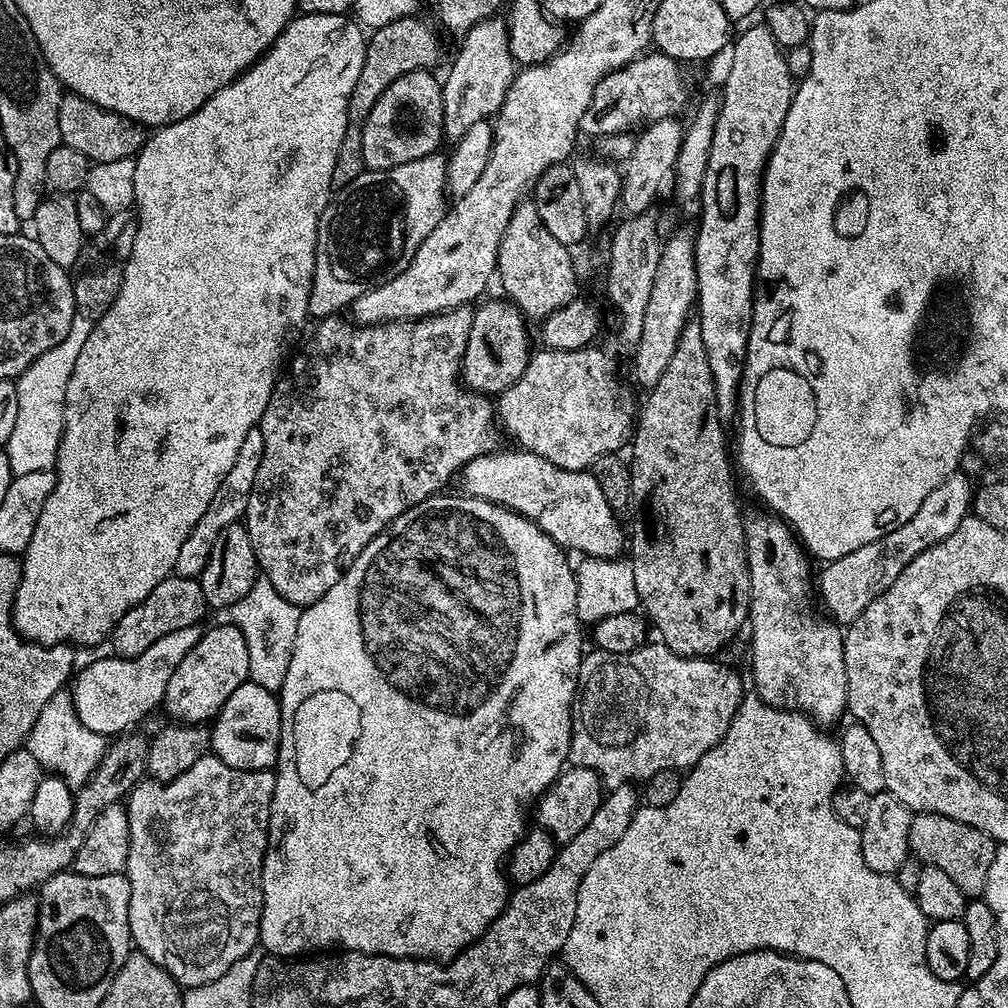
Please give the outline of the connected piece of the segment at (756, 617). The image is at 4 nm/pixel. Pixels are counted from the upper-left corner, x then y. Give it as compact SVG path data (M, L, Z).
M767 510L759 511L752 517L749 515L744 522L752 595L748 615L752 628L752 680L756 683L754 692L768 705L801 711L819 725L829 726L847 711L844 632L837 621L823 615L816 616L812 609L814 572L808 569L810 557L792 527Z

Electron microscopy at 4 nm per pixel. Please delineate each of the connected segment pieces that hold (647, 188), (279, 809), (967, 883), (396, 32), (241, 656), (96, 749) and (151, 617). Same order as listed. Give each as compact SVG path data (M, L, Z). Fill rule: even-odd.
M667 116L661 120L654 120L643 129L641 136L635 137L636 145L622 164L622 183L620 186L619 207L625 217L635 217L640 212L647 212L650 205L660 192L664 183L669 183L673 175L678 154L682 150L684 141L683 123L679 119Z
M437 494L437 495L434 495L434 496L431 496L431 497L430 497L430 498L429 498L429 500L423 500L423 501L422 501L422 502L418 502L418 503L417 503L417 504L416 504L416 507L414 507L414 508L411 508L411 509L410 509L410 510L406 510L406 511L405 511L405 512L403 512L403 513L402 513L402 514L401 514L401 515L400 515L400 516L399 516L399 517L398 517L398 518L394 518L394 522L393 522L393 523L392 523L392 524L391 524L391 525L390 525L390 526L389 526L389 527L386 527L386 528L384 528L384 529L383 529L383 530L382 530L382 531L381 531L381 532L380 532L380 533L378 533L378 534L377 534L377 535L376 535L376 536L375 536L375 537L374 537L374 539L372 539L372 540L371 540L371 542L369 542L369 544L368 544L368 545L367 545L367 546L366 546L366 550L362 550L362 554L358 554L358 558L357 558L357 559L356 559L356 561L355 561L355 562L354 562L354 563L352 563L352 565L351 565L351 566L349 566L349 567L348 567L348 569L347 569L347 570L345 570L345 572L344 572L344 573L343 573L343 574L342 574L342 578L338 578L338 582L334 582L334 586L330 586L330 590L326 590L326 594L322 594L322 598L321 598L321 599L320 599L320 600L319 600L319 601L318 601L318 602L314 602L314 603L313 603L313 604L310 604L310 605L308 605L308 607L307 607L307 608L305 608L305 609L303 609L303 611L301 611L301 613L300 613L300 617L299 617L299 618L298 618L298 634L297 634L297 635L296 635L296 637L295 637L295 638L294 638L294 650L293 650L293 651L292 651L292 661L291 661L291 662L290 662L290 670L286 670L286 682L282 682L282 686L281 686L281 687L280 687L280 691L279 691L279 693L278 693L278 699L279 699L279 701L280 701L280 721L281 721L281 722L282 722L282 730L281 730L281 731L280 731L280 753L279 753L279 754L278 754L278 758L277 758L277 759L276 759L276 762L275 762L275 765L274 765L274 771L275 771L275 774L276 774L276 785L275 785L275 786L274 786L274 798L273 798L273 799L272 799L272 805L271 805L271 806L270 806L270 822L269 822L269 823L268 823L268 830L269 830L269 834L268 834L268 853L266 853L266 854L265 854L265 856L264 856L264 873L263 873L263 874L262 874L262 918L261 918L261 919L260 919L260 942L259 942L259 947L260 947L260 948L261 948L261 949L263 949L263 951L264 951L264 952L265 952L265 953L267 953L267 955L270 955L270 956L282 956L282 957L285 957L285 958L300 958L300 957L303 957L303 956L304 956L304 955L305 955L305 954L316 954L316 953L319 953L319 952L320 952L320 951L321 951L321 950L343 950L343 951L346 951L346 952L365 952L365 953L366 953L366 954L370 954L370 955L371 955L371 956L397 956L397 957L398 957L398 959L400 959L400 960L434 960L434 961L437 961L437 962L447 962L447 961L449 961L449 960L451 960L451 959L452 959L452 957L453 957L453 956L456 956L456 955L458 955L458 954L459 954L459 953L460 953L460 952L463 952L463 951L464 951L464 949L466 949L466 948L468 948L468 947L469 947L469 945L471 945L471 944L473 944L473 943L474 943L474 941L476 941L476 940L478 940L478 939L480 939L480 937L481 937L481 936L483 936L483 935L484 935L484 933L485 933L485 932L487 932L487 931L488 931L488 927L490 927L490 926L491 926L491 925L492 925L492 921L494 921L494 920L497 920L497 919L498 919L498 917L500 917L500 911L502 911L502 910L503 910L503 909L504 909L504 905L505 905L505 904L507 904L507 903L508 903L508 897L509 897L509 895L510 895L510 884L509 884L509 881L508 881L508 880L507 880L507 879L506 879L506 872L505 872L505 869L504 869L504 868L503 868L503 867L502 867L502 865L503 865L503 864L504 864L504 863L505 863L505 861L507 861L507 859L508 859L508 856L509 856L509 853L510 853L510 852L511 852L511 851L512 851L512 848L513 848L513 847L515 847L515 845L516 845L516 844L517 844L517 843L519 843L519 841L520 841L520 840L521 840L521 837L522 837L522 836L524 836L524 834L525 834L525 832L526 832L526 826L524 826L524 807L526 807L526 806L527 806L527 804L528 804L528 803L529 803L529 804L528 804L528 807L529 807L529 805L531 805L531 804L532 804L532 803L533 803L533 802L535 802L535 801L537 801L537 800L539 800L539 799L540 799L540 795L542 795L542 794L543 794L543 792L544 792L544 791L545 791L545 790L546 790L546 789L547 789L547 788L548 788L548 787L549 787L549 786L550 786L550 785L552 785L552 783L553 783L553 782L555 782L555 781L556 781L556 779L557 779L557 778L558 778L558 777L559 777L559 776L560 776L560 774L561 774L561 771L562 771L562 769L563 769L563 768L564 768L564 767L565 767L565 765L567 765L567 764L568 764L568 763L569 763L569 760L570 760L570 757L569 757L569 755L568 755L568 750L569 750L569 748L570 748L570 738L571 738L571 737L572 737L572 705L573 705L573 704L575 704L575 703L576 703L576 690L577 690L577 687L578 687L578 685L579 685L579 683L580 683L580 661L581 661L581 659L582 659L582 651L581 651L581 652L580 652L580 631L582 631L582 625L581 625L581 623L580 623L580 619L579 619L579 618L578 618L578 614L577 614L577 613L576 613L576 573L575 573L575 571L574 571L574 564L573 564L573 561L571 561L571 562L570 562L570 561L568 561L568 557L570 557L570 556L569 556L569 553L568 553L568 552L567 552L567 551L565 551L565 549L563 549L563 548L561 548L561 547L560 547L560 546L559 546L559 545L557 545L557 544L556 544L556 543L555 543L555 541L553 541L553 540L551 540L551 539L550 539L550 538L549 538L549 537L548 537L548 536L547 536L547 534L545 534L545 533L544 533L544 532L543 532L543 531L542 531L542 529L540 529L540 528L539 528L539 526L538 526L538 525L536 525L536 524L535 524L535 522L534 522L534 521L532 521L532 520L528 520L528 519L527 519L527 518L526 518L526 517L524 517L524 516L522 516L522 515L520 515L520 514L519 514L519 513L517 513L517 512L514 512L514 511L512 511L512 510L511 510L511 509L509 509L509 508L506 508L506 507L504 507L504 506L502 506L502 505L500 505L500 504L495 504L495 503L494 503L494 501L488 501L488 500L480 500L480 499L479 499L479 498L478 498L478 497L474 497L474 496L468 496L468 495L465 495L465 494L457 494L457 495L458 495L458 496L444 496L444 495L448 495L448 494Z
M917 812L910 822L908 846L911 855L915 859L917 856L921 865L929 864L943 870L957 884L958 890L964 892L965 897L983 897L990 866L998 847L997 841L985 832L974 826L966 826L966 822L954 822L954 818L946 818L942 814Z
M415 15L402 17L392 21L389 25L375 29L367 37L364 46L364 61L362 74L358 74L358 83L354 86L354 94L350 94L348 107L348 129L346 138L342 138L342 146L338 150L338 162L334 162L332 187L343 190L354 182L366 169L362 158L362 130L370 110L374 110L374 102L389 88L402 74L423 72L435 69L435 64L440 60L440 44L432 33L428 24L423 24Z
M231 622L216 624L201 635L198 646L182 658L178 670L174 670L166 686L162 703L163 710L169 712L171 719L188 726L200 726L211 721L222 710L226 698L238 690L248 678L250 654L246 650L246 638L242 630Z
M62 691L54 694L54 698L46 702L46 706L42 706L42 714L38 714L34 722L26 741L26 748L32 752L41 768L62 777L74 790L80 790L102 762L106 751L106 736L88 729L79 720L71 695Z
M173 574L158 582L158 586L154 586L154 590L150 590L150 594L146 594L146 598L138 602L138 606L122 614L122 618L112 629L110 644L116 647L113 648L115 655L129 660L145 652L149 646L154 646L154 642L158 642L158 638L165 634L182 630L182 626L200 624L204 612L206 613L206 605L199 579Z

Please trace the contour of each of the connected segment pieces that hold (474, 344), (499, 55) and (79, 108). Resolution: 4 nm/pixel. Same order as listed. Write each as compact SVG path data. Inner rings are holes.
M504 298L499 299L485 299L479 305L481 308L477 307L472 313L472 325L464 351L462 380L473 392L505 392L514 382L518 382L518 378L522 378L528 365L530 347L528 348L528 328L524 325L526 317L515 304Z
M499 15L478 21L469 32L463 33L461 40L464 41L448 68L448 77L442 80L444 135L452 142L460 140L470 126L495 117L518 71L516 59L510 54L508 45L508 25Z
M73 92L61 95L58 106L58 130L61 145L70 150L78 150L78 154L85 156L92 164L118 162L118 158L133 159L146 139L145 129L141 125Z

